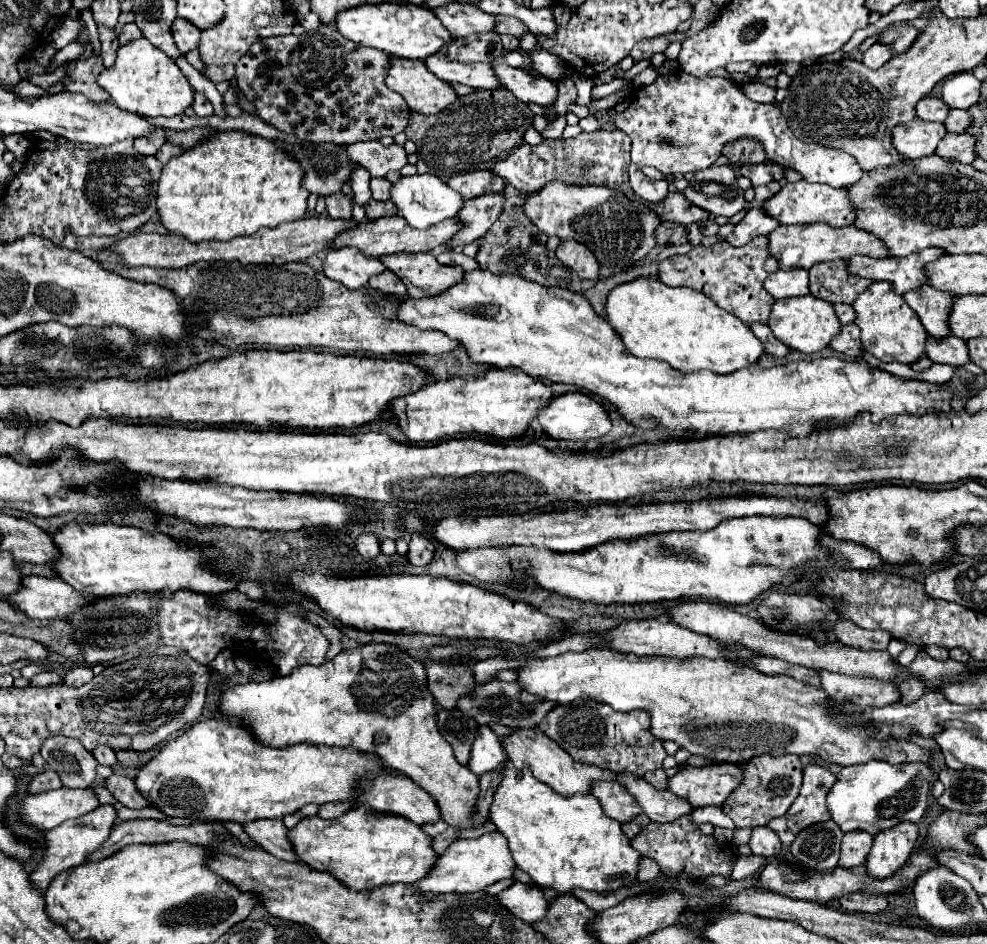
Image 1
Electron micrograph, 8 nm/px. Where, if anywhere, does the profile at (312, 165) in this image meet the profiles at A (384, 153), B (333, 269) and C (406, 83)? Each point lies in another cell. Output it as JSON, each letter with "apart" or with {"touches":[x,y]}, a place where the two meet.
{"A":{"touches":[350,156]},"B":"apart","C":"apart"}

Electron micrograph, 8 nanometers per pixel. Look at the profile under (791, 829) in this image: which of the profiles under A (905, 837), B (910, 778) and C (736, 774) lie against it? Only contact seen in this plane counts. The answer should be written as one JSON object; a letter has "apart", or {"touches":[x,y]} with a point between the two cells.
{"A":"apart","B":{"touches":[826,798]},"C":"apart"}

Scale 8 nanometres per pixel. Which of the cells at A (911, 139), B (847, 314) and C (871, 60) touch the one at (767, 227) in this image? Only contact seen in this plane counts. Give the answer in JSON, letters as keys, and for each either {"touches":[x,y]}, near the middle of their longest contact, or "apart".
{"A":"apart","B":"apart","C":"apart"}

